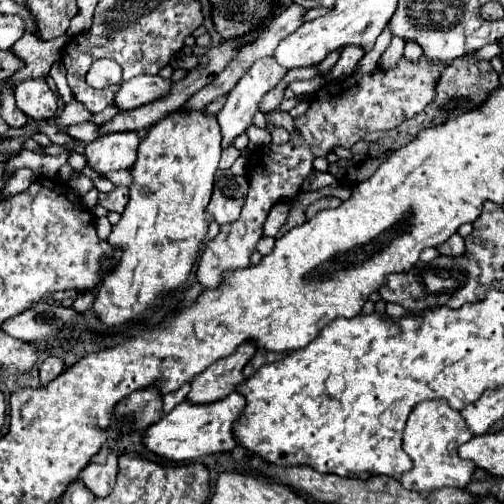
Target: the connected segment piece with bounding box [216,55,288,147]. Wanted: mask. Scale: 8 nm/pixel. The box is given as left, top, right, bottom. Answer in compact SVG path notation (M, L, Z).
M270 55L270 57L258 59L258 61L250 67L250 71L236 83L236 87L228 93L226 105L224 105L222 111L216 115L216 117L218 117L218 123L220 123L220 129L222 129L222 147L228 147L234 137L238 137L240 133L244 133L244 131L252 125L254 115L260 111L258 107L260 107L262 97L264 97L270 89L274 89L274 87L282 81L282 77L284 77L286 73L288 73L288 69L282 67L282 65Z

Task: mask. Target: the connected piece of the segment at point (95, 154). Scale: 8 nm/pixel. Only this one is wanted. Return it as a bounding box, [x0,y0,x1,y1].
[86,131,138,175]

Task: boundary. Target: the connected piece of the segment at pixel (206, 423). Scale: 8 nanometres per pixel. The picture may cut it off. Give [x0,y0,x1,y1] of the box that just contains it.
[144,391,246,461]

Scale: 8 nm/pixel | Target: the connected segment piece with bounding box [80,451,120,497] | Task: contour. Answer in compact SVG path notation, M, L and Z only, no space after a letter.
M110 451L108 459L104 465L100 463L88 463L82 473L80 473L80 479L86 479L88 487L92 489L92 493L96 497L106 497L114 483L116 483L116 475L118 475L118 453L116 451Z

